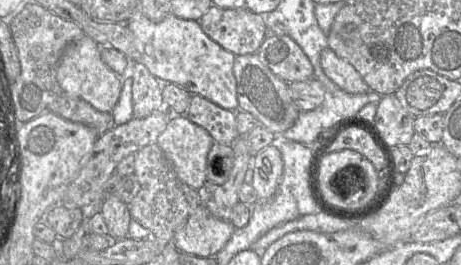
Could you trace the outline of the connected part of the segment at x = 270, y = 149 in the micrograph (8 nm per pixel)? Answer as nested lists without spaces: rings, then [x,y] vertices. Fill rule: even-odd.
[[[269,145],[255,155],[251,185],[258,201],[269,200],[276,192],[283,174],[283,159],[276,145]]]

